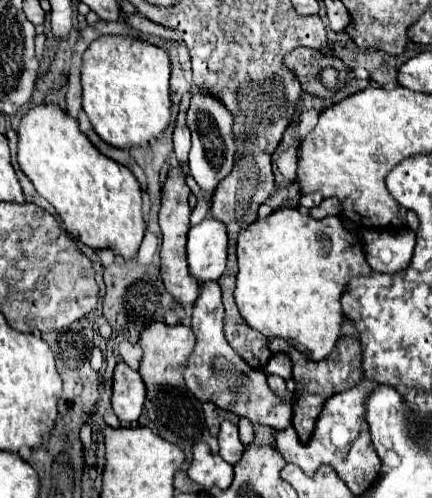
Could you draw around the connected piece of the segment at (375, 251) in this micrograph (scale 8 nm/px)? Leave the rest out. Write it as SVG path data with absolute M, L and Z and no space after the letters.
M411 228L403 232L365 230L363 246L367 262L375 272L397 274L409 268L415 248L415 232Z

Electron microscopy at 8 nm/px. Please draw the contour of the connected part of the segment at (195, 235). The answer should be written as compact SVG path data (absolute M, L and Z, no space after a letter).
M207 216L197 226L191 226L187 236L187 260L191 276L203 284L217 280L227 264L227 226L225 222Z

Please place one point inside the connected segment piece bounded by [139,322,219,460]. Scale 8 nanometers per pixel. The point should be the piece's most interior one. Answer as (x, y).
(177, 415)

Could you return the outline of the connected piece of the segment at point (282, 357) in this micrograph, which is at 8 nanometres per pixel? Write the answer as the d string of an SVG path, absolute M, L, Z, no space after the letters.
M279 352L279 354L275 354L275 356L269 360L269 364L265 366L265 372L267 372L267 374L277 374L277 376L289 380L289 378L291 378L291 368L293 368L291 358L289 358L285 352Z

